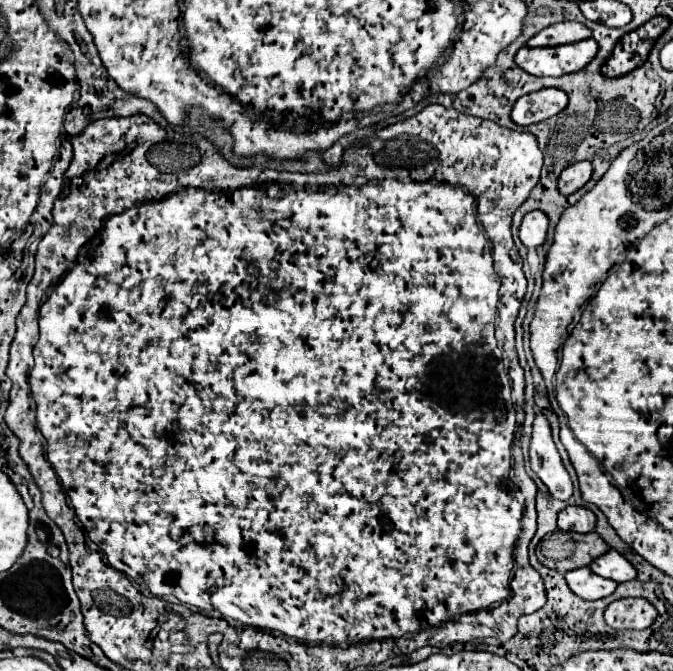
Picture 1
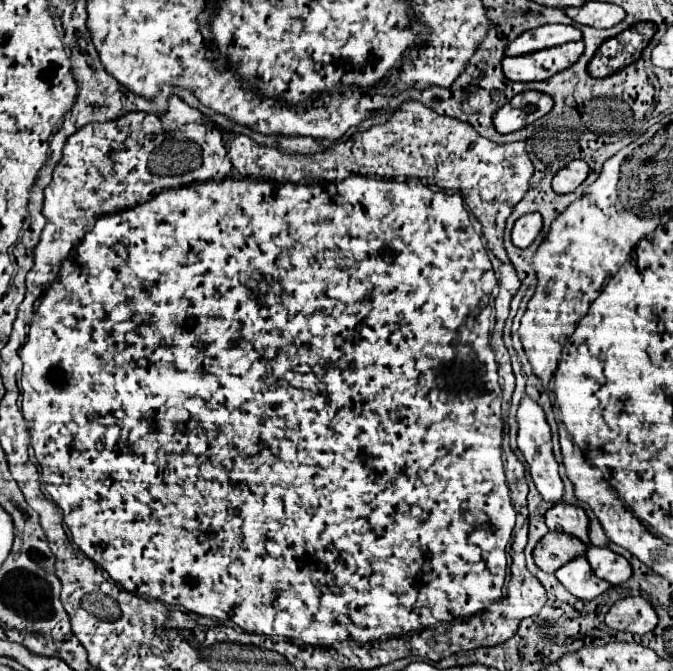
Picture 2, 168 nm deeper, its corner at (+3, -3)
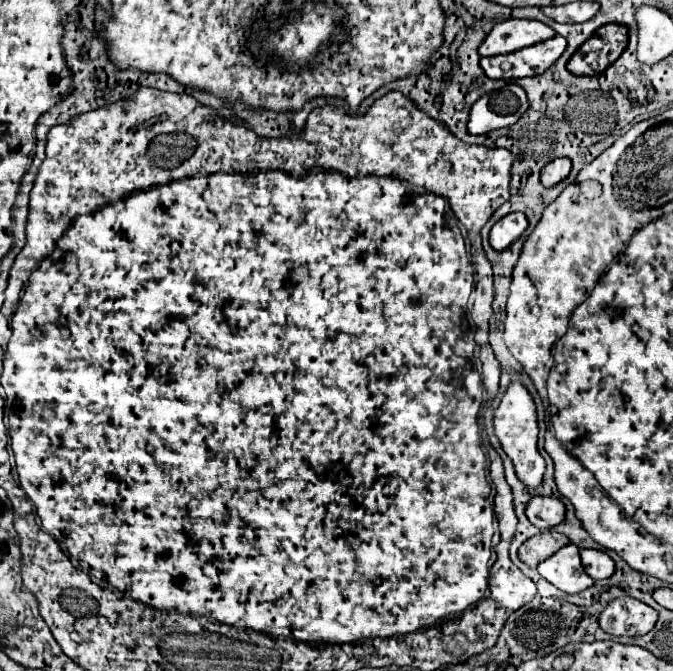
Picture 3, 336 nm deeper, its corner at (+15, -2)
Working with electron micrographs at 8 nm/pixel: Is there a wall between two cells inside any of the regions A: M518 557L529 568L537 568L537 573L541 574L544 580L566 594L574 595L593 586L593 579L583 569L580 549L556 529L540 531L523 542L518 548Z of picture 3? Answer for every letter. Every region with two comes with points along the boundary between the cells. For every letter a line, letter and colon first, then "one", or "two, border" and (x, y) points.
A: two, border (569, 543), (560, 547), (541, 561), (537, 567)

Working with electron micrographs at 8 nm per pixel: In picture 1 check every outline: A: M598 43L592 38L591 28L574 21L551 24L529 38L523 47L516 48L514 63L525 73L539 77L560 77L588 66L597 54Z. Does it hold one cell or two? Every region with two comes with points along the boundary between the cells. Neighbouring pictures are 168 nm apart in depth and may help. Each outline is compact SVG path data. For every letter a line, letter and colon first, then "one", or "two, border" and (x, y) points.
A: two, border (591, 37), (553, 46), (529, 47), (525, 45)

